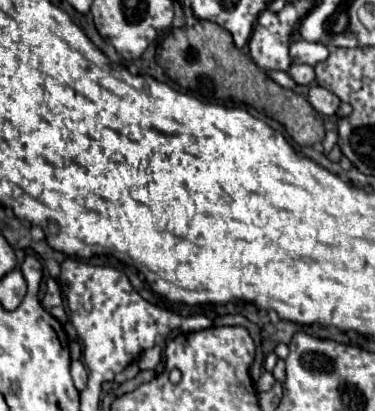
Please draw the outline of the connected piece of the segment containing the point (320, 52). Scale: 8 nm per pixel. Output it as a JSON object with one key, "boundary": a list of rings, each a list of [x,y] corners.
{"boundary":[[[296,41],[290,47],[290,57],[294,63],[306,63],[316,65],[320,61],[326,61],[330,55],[328,47],[324,43],[310,43],[310,41]]]}

